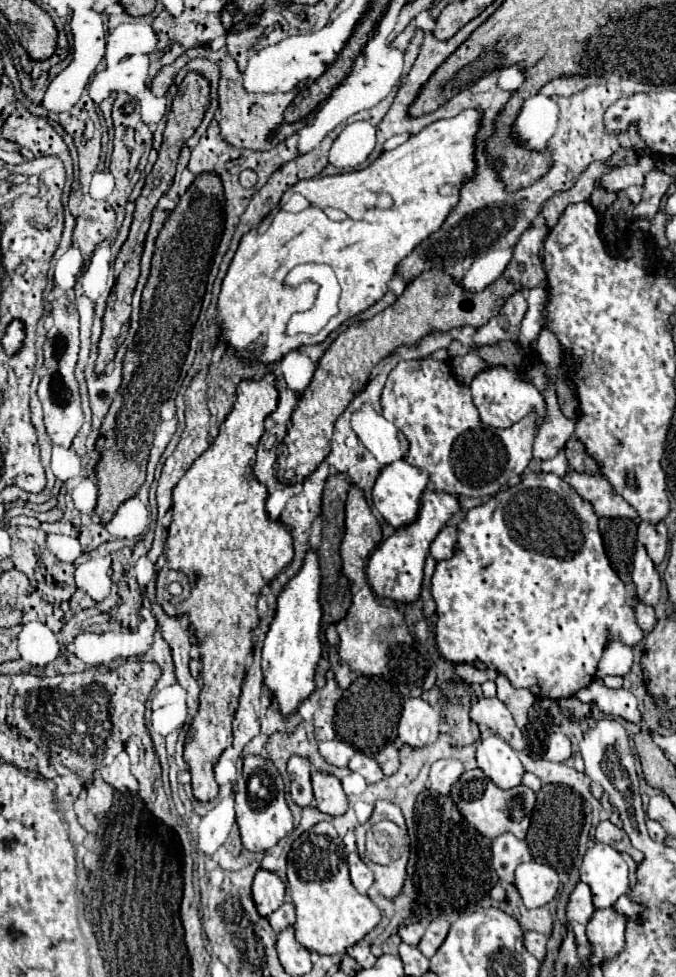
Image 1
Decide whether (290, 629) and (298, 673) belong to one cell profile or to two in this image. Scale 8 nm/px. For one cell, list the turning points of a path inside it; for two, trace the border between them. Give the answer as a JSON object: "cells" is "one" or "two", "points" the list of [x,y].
{"cells":"one","points":[[296,652]]}

